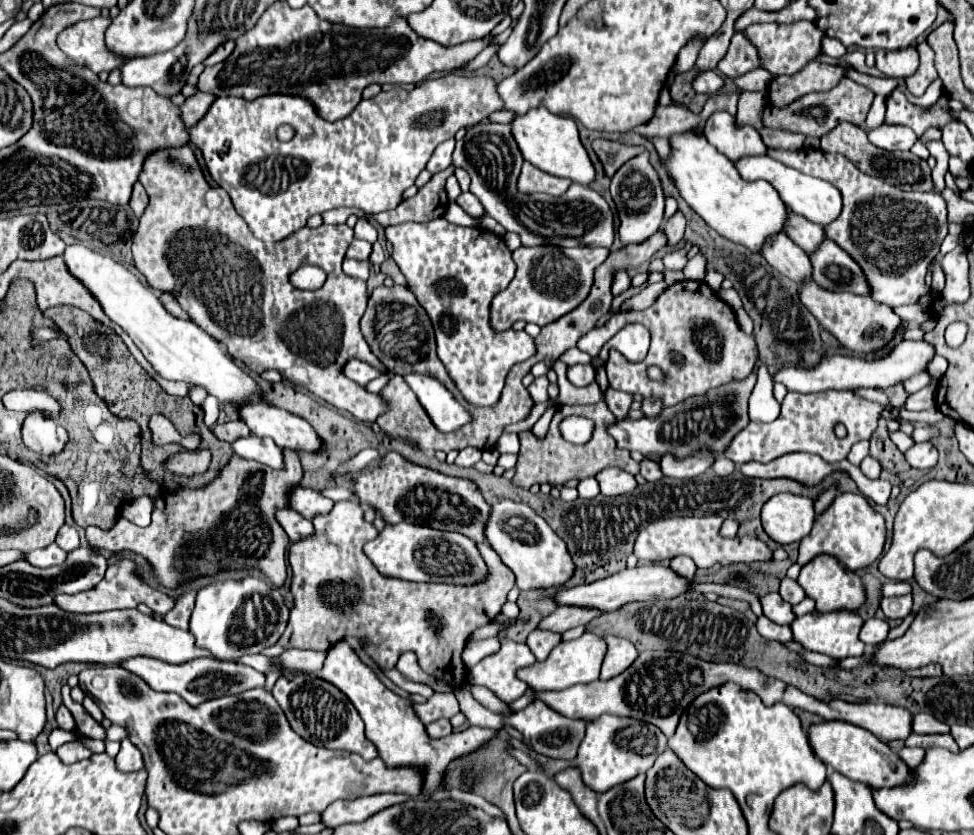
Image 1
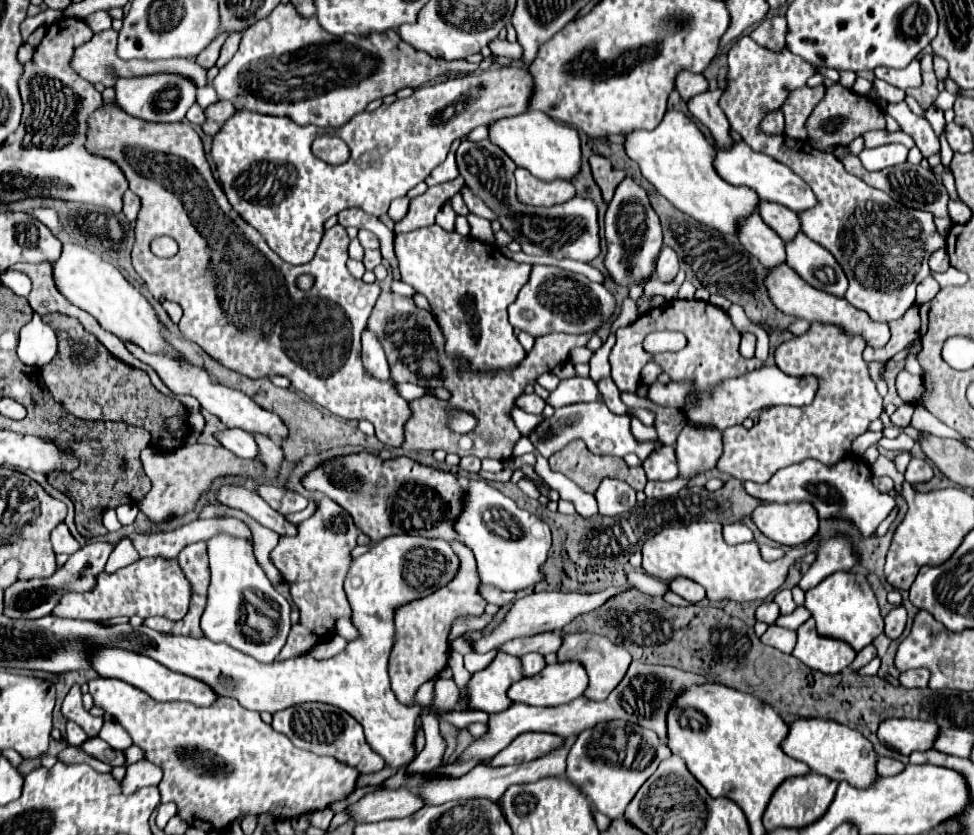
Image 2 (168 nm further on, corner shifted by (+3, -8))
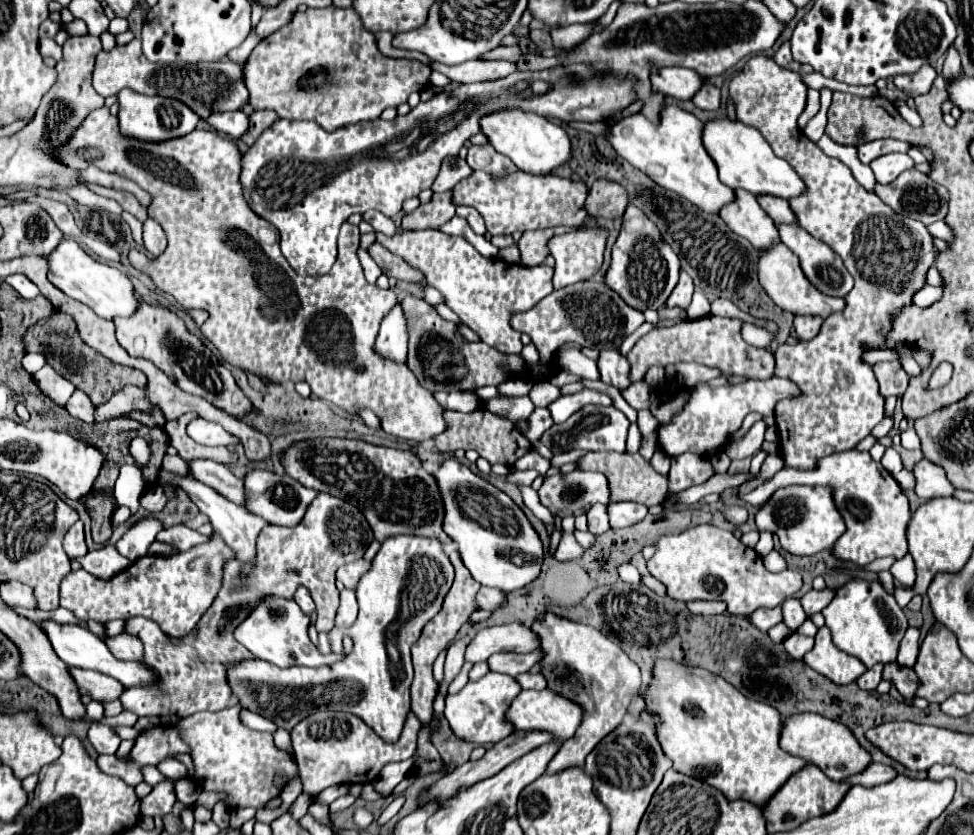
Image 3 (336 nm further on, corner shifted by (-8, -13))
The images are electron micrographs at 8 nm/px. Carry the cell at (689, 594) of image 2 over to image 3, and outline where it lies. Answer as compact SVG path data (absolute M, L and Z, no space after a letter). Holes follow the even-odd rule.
M689 601L687 607L699 615L719 615L725 611L725 601Z

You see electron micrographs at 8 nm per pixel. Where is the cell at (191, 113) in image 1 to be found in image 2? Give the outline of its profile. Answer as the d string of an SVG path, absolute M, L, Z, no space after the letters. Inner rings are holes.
M218 102L212 104L210 108L206 108L206 124L204 124L204 132L206 134L216 134L220 132L220 126L226 124L226 120L230 120L230 116L234 116L234 112L238 112L234 108L234 104L230 102Z

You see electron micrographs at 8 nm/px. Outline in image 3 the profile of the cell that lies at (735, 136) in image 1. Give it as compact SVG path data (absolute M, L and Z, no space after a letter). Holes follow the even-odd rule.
M705 81L701 91L693 97L693 103L703 111L717 111L721 107L721 91Z

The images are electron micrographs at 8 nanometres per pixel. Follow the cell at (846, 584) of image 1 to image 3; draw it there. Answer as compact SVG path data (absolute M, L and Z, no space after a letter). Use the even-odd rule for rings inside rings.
M853 579L839 587L833 601L821 613L825 617L825 625L831 629L833 643L863 661L867 667L895 661L899 641L909 627L897 601L881 587L881 583L869 583L863 579Z

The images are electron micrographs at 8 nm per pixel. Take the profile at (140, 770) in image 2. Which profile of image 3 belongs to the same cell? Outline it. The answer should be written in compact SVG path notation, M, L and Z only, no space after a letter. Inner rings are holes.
M165 779L165 781L157 783L147 797L141 799L141 813L151 815L151 817L155 817L155 815L163 817L171 811L173 801L175 801L175 785L173 785L173 781Z

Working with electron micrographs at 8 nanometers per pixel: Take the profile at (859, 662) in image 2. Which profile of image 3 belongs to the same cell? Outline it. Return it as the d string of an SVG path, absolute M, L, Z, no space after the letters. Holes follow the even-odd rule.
M873 665L871 669L867 669L859 679L857 679L857 685L861 687L861 689L865 689L865 691L871 691L871 689L875 689L877 685L879 685L879 681L881 681L881 671L883 671L883 665Z

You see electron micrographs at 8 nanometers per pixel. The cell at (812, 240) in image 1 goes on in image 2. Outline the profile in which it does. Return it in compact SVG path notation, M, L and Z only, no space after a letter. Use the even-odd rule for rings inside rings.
M760 200L758 202L758 212L762 220L782 238L782 240L792 240L800 232L800 220L796 212L790 212L790 208L784 208L780 204L770 204Z

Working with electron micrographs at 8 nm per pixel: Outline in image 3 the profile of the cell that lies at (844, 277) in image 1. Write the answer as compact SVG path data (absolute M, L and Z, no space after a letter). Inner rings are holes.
M779 225L779 235L781 241L799 257L801 261L801 269L805 273L805 277L825 295L833 295L833 297L845 297L851 289L853 289L853 277L849 275L849 271L845 269L841 257L823 241L815 239L813 235L809 235L803 227L799 225Z

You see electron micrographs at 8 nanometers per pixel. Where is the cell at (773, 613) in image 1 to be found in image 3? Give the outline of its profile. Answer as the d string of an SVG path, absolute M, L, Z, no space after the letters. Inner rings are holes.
M781 607L757 609L757 613L751 613L751 615L749 615L749 621L751 621L757 629L761 629L761 631L769 631L773 625L777 625L777 623L783 621Z

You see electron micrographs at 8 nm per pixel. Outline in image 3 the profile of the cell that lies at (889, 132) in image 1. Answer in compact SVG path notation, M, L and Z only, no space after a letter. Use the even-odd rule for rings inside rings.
M889 153L885 157L877 157L875 161L869 163L869 167L873 169L875 173L875 179L877 183L891 183L899 173L907 171L907 169L913 169L915 163L913 159L907 155L907 153Z

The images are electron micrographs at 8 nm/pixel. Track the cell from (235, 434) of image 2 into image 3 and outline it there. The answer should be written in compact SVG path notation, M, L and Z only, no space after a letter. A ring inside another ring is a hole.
M201 417L191 421L191 425L187 425L187 435L191 439L195 439L197 443L209 445L209 447L215 447L215 445L231 447L231 445L239 443L239 439L235 435L229 435L227 431L223 431L221 425L211 423L211 421L203 421Z

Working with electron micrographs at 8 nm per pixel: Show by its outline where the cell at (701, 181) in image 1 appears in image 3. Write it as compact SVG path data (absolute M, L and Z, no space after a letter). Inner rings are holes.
M663 107L661 123L653 125L641 113L627 115L611 125L611 145L633 167L649 175L659 187L691 201L701 211L719 215L721 207L735 201L733 189L723 185L717 177L717 167L703 147L703 121L679 107Z

